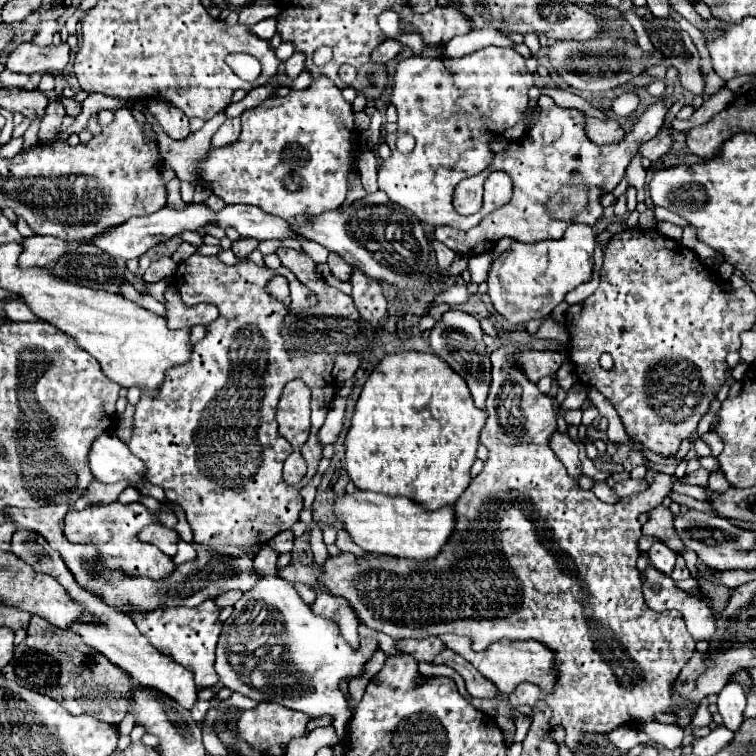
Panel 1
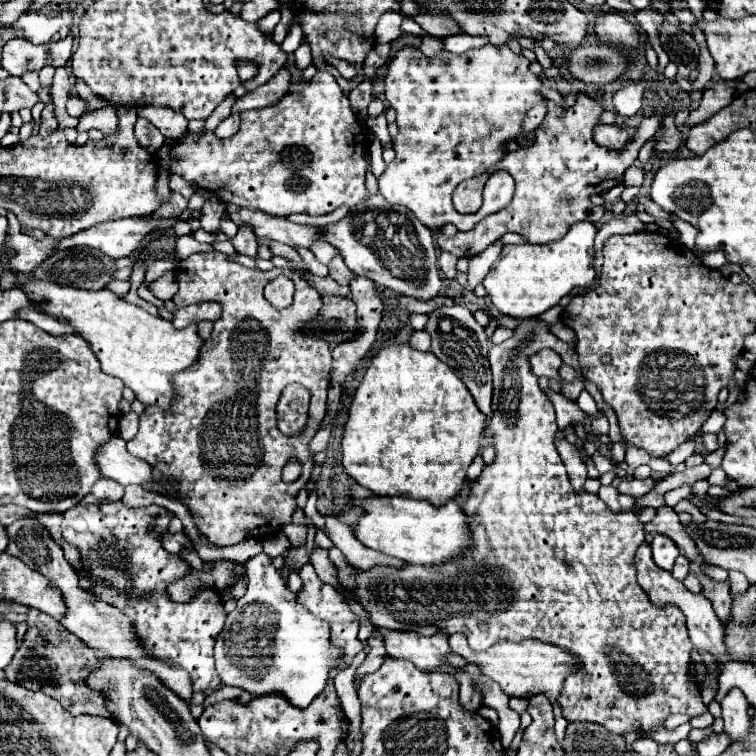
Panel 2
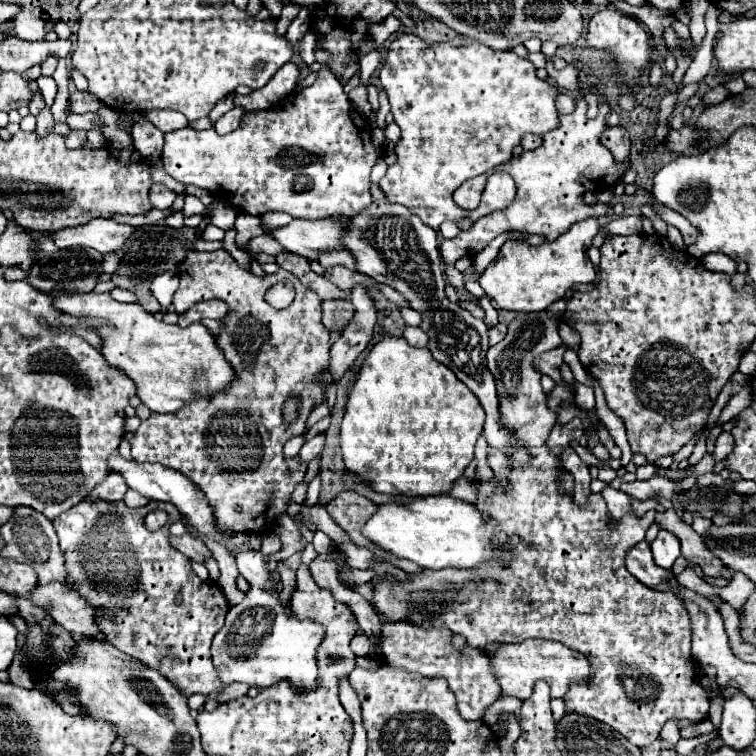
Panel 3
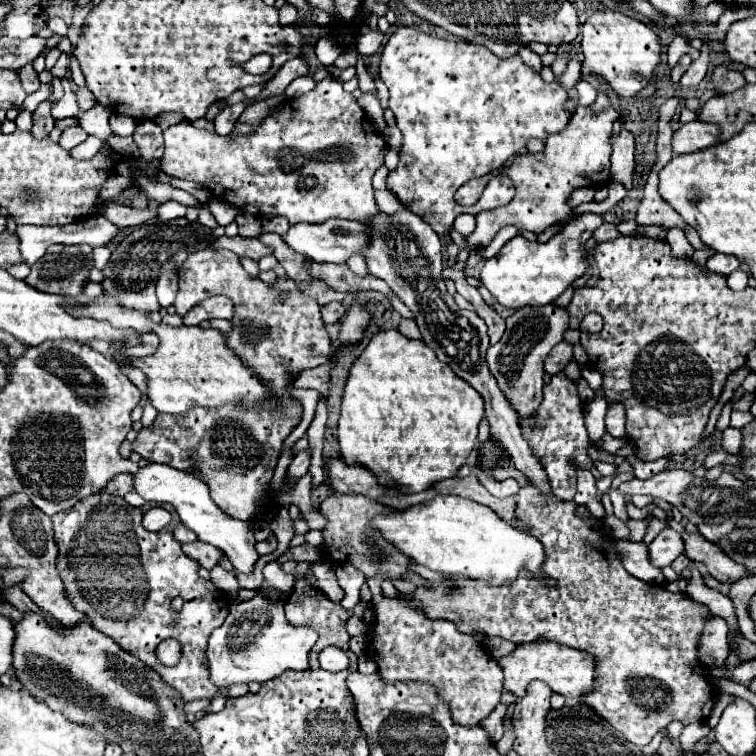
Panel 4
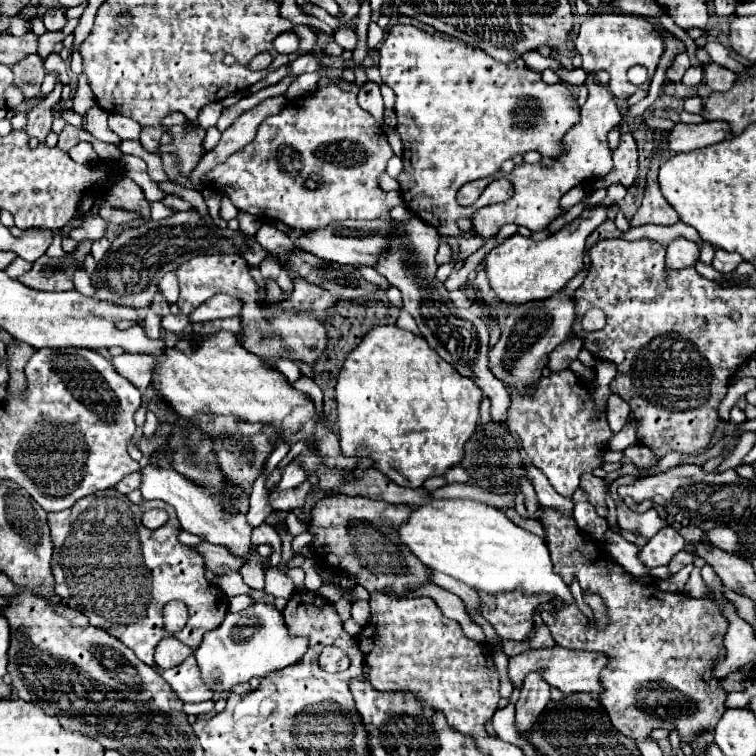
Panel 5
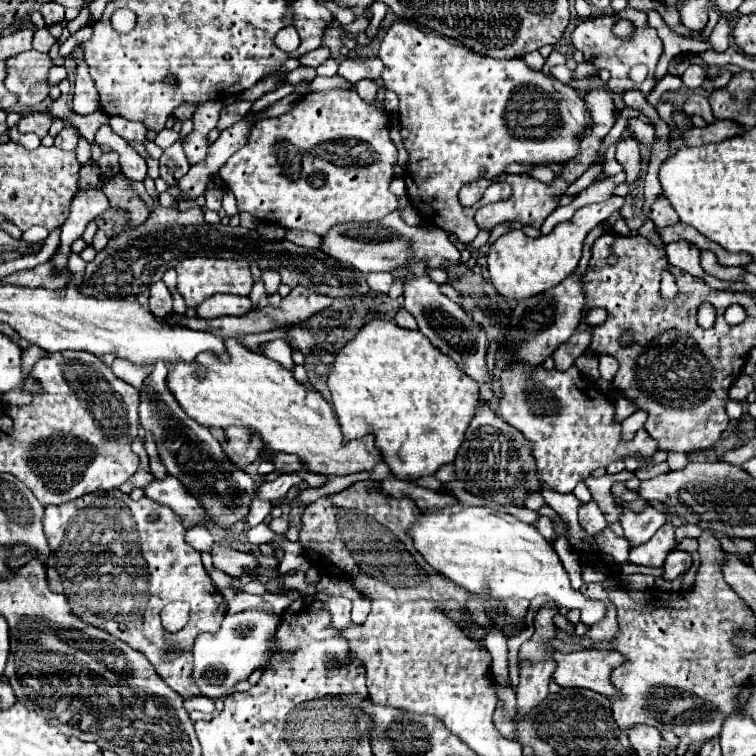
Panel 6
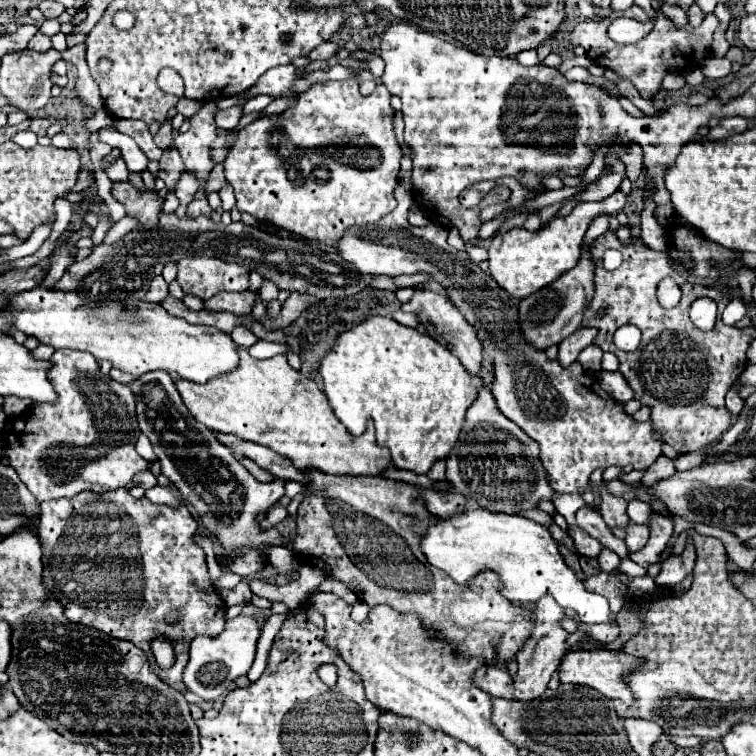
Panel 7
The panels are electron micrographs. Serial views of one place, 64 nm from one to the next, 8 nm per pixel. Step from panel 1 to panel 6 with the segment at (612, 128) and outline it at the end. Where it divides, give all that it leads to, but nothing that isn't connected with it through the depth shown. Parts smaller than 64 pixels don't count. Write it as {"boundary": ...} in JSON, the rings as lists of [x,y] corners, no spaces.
{"boundary":[[[630,136],[620,138],[618,146],[616,146],[616,160],[624,166],[626,182],[632,184],[638,178],[638,172],[640,172],[640,166],[642,166],[642,156],[640,156],[638,142]]]}

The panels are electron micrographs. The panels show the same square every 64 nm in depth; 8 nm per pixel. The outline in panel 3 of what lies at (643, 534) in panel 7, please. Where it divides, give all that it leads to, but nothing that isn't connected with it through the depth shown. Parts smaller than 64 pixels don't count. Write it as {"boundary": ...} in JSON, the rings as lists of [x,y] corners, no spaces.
{"boundary":[[[606,486],[606,488],[602,490],[602,496],[604,496],[604,500],[606,500],[606,504],[608,504],[608,510],[610,510],[610,514],[612,514],[614,518],[622,518],[622,516],[628,512],[630,498],[628,498],[624,492],[620,492],[620,490],[612,488],[612,486]]]}

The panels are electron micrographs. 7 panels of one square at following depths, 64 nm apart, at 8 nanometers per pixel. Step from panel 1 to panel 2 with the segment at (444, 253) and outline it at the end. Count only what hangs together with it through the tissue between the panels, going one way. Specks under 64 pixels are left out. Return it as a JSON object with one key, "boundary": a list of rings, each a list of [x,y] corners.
{"boundary":[[[440,254],[438,260],[440,260],[438,266],[440,266],[440,270],[444,272],[444,276],[450,278],[450,280],[454,280],[454,278],[456,278],[456,272],[458,272],[458,270],[456,270],[456,258],[454,258],[452,254]]]}

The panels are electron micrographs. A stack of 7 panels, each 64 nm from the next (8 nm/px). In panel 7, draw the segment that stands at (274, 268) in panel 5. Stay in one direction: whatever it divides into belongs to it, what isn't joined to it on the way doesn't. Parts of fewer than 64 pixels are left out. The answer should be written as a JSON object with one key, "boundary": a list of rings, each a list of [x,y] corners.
{"boundary":[[[264,282],[262,288],[260,288],[260,300],[262,300],[262,304],[268,306],[272,300],[276,300],[276,296],[278,296],[278,288],[276,288],[276,284],[272,284],[272,282]]]}

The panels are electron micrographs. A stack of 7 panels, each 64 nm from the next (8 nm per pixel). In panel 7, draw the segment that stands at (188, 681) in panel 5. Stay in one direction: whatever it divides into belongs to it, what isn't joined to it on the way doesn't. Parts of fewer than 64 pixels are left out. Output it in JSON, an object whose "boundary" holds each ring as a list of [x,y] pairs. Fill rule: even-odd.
{"boundary":[[[120,490],[114,492],[114,504],[106,504],[96,492],[78,492],[72,498],[40,502],[40,524],[38,536],[42,544],[44,560],[44,588],[48,596],[60,600],[64,616],[76,624],[84,624],[106,632],[108,636],[134,642],[146,654],[150,652],[150,640],[158,634],[164,634],[178,644],[178,664],[170,670],[160,670],[160,680],[176,690],[184,690],[182,670],[188,660],[190,640],[200,634],[216,636],[224,630],[224,612],[226,604],[220,600],[216,588],[210,582],[206,554],[194,542],[198,522],[188,512],[186,504],[172,508],[168,504],[152,504],[148,498],[132,498],[126,490],[126,498],[120,496]],[[82,508],[90,512],[82,514]],[[142,600],[142,606],[138,608]],[[170,612],[176,612],[178,620],[170,624],[166,618]]]}

